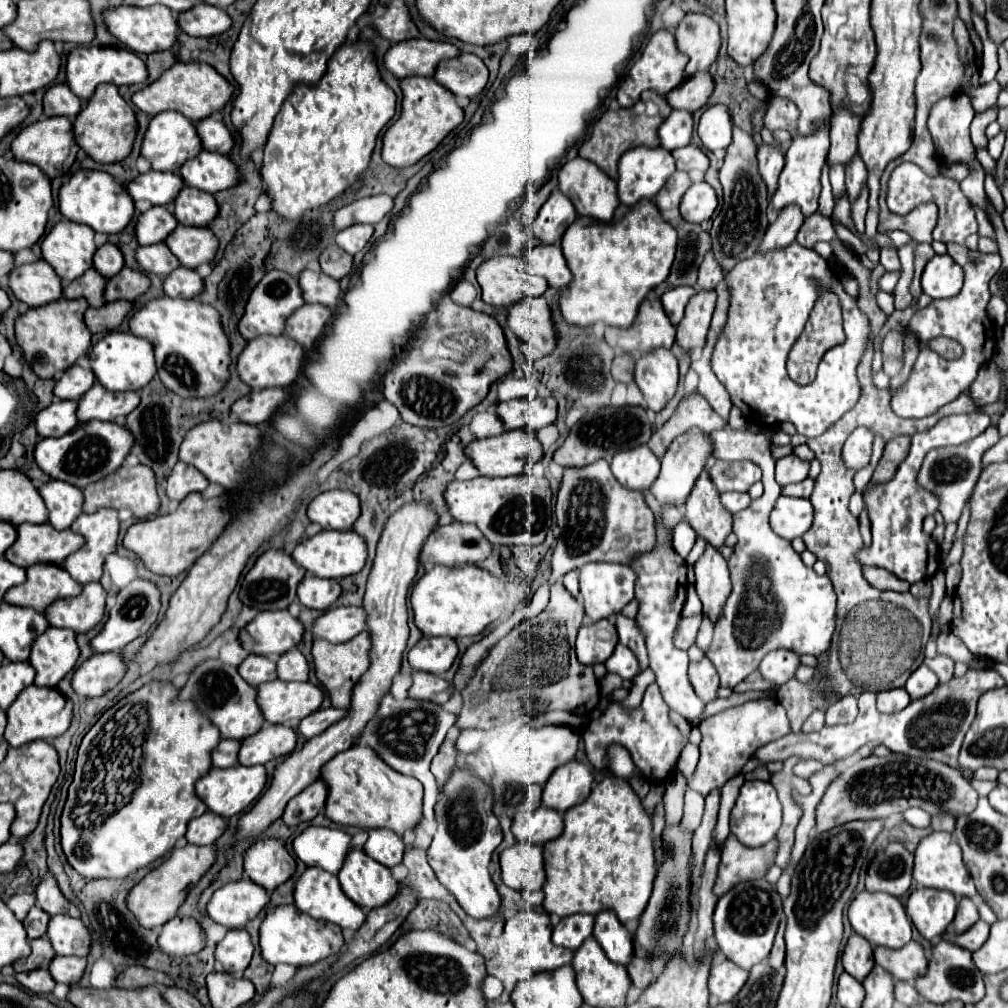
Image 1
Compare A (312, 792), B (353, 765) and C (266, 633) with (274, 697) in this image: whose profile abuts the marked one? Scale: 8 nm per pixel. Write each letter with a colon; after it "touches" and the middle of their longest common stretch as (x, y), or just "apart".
A: apart
B: apart
C: apart

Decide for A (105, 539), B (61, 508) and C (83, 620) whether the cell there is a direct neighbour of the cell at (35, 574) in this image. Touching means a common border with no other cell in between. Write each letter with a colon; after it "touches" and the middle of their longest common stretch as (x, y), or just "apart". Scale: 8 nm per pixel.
A: touches (72, 576)
B: apart
C: touches (64, 598)

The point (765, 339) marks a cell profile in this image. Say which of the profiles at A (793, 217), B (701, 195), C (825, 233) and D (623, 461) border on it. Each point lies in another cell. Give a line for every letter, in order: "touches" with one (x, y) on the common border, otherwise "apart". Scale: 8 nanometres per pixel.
A: touches (776, 248)
B: apart
C: touches (803, 245)
D: apart

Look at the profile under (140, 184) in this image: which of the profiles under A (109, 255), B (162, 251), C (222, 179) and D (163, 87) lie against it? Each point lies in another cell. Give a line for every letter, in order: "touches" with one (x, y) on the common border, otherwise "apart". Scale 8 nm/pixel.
A: apart
B: apart
C: touches (182, 178)
D: apart

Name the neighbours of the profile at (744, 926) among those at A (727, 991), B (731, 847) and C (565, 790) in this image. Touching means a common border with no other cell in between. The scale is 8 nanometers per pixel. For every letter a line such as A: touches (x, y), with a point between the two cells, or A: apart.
A: touches (735, 963)
B: touches (738, 884)
C: apart

